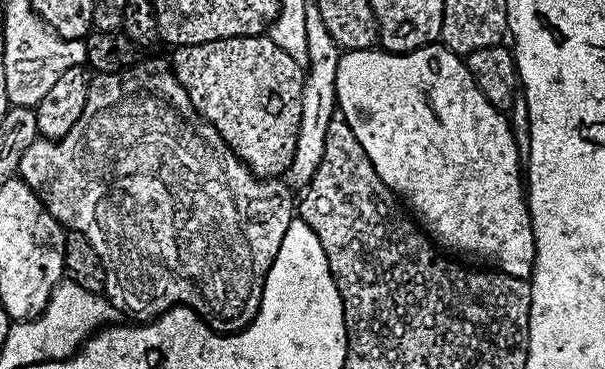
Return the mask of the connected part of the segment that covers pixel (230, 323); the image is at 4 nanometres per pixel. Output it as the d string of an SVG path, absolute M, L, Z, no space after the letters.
M167 59L143 60L121 72L101 72L93 75L88 86L82 118L78 118L78 122L74 122L74 126L60 140L37 138L26 150L26 154L22 154L18 176L34 194L40 196L46 210L59 224L65 229L82 233L90 242L90 246L94 246L94 254L98 254L104 267L103 295L108 297L117 313L133 312L136 315L133 317L136 318L155 318L169 308L183 306L193 308L216 332L241 332L260 309L264 279L268 277L276 255L280 253L282 238L286 238L286 230L294 219L293 193L283 179L255 176L237 158L234 150L226 146L215 126L207 123L199 111L192 107L186 90L178 82Z

